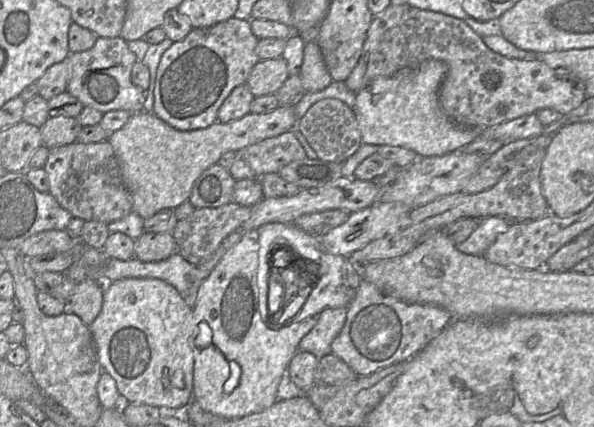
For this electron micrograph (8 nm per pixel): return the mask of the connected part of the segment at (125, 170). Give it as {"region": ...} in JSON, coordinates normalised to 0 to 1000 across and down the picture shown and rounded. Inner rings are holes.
{"region":[[[468,248],[453,265],[419,265],[384,288],[364,283],[342,302],[306,307],[291,300],[258,262],[237,260],[222,267],[217,283],[204,302],[189,309],[182,330],[192,349],[207,429],[222,461],[224,494],[246,515],[273,489],[295,489],[318,468],[332,417],[342,400],[367,382],[377,358],[384,354],[404,356],[419,340],[485,309],[500,295],[502,283],[495,251]]]}

